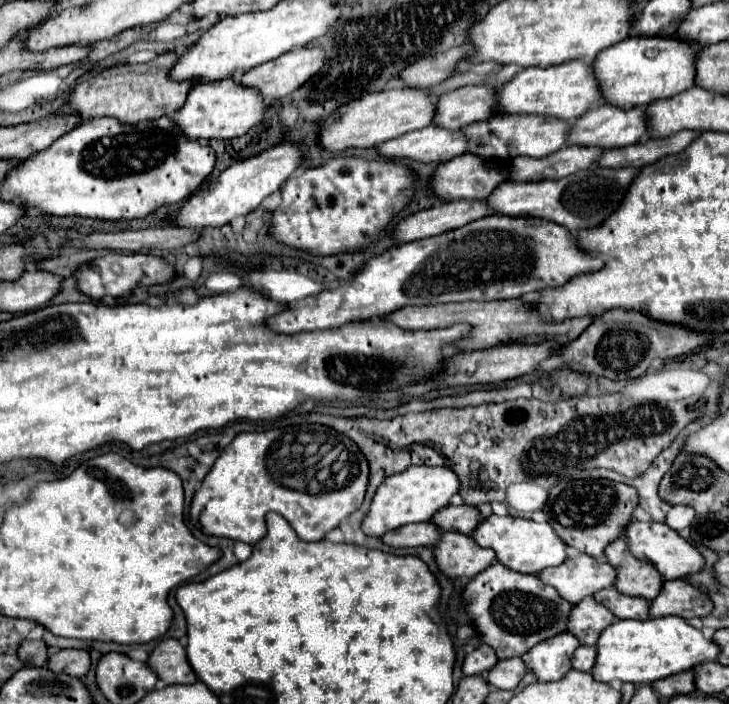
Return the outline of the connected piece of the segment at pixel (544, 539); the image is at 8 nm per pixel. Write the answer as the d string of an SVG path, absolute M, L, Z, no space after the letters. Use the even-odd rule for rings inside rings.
M489 515L485 517L473 531L473 539L479 547L489 547L495 551L495 559L505 565L511 571L517 573L531 573L537 575L545 567L555 567L563 563L567 557L565 549L567 545L555 535L549 523L535 523L531 519L519 519L519 517L499 517L499 515Z

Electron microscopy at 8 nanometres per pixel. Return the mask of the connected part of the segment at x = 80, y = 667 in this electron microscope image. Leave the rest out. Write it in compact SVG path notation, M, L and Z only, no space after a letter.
M61 649L49 657L47 667L51 667L53 673L67 673L81 679L89 671L91 659L83 649Z

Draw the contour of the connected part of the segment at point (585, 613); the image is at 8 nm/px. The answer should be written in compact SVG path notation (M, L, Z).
M587 597L571 609L567 633L575 635L581 645L595 645L601 631L613 621L615 615L611 615L601 603L595 603L593 597Z

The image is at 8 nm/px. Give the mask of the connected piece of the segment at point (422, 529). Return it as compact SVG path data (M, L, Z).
M413 523L385 533L381 541L389 547L431 547L439 535L441 533L433 523Z

